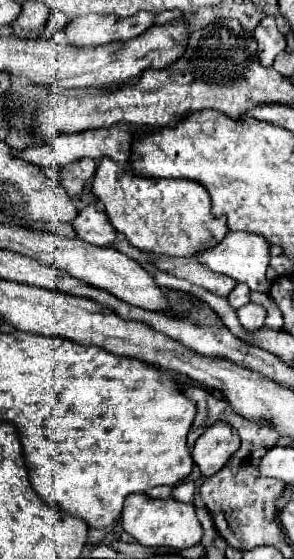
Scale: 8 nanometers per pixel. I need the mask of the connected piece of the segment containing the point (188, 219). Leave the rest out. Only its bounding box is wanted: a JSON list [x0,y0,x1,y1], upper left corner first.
[92,158,226,256]

